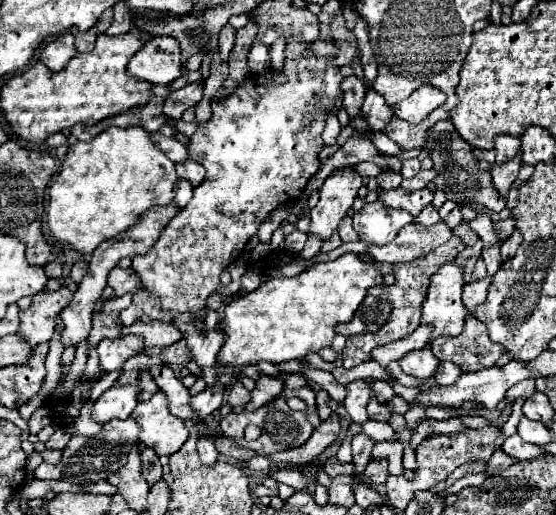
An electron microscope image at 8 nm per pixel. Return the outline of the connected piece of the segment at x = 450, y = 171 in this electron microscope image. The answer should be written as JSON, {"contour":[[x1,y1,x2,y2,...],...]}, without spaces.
{"contour":[[449,118,437,120,429,130,427,130,427,140,423,144,427,148,429,158,433,160,433,170,437,172,435,176,435,186,445,194,447,200,453,200,455,204,473,204,473,206,485,206,491,212,501,212,505,208,505,198,495,194,491,186,491,174,489,172,479,172,479,162,471,152,471,146,455,134,455,126]]}

